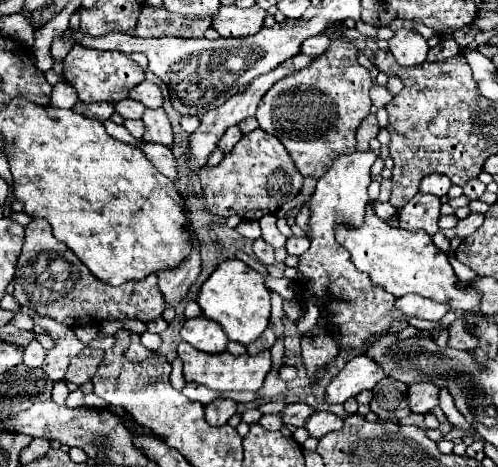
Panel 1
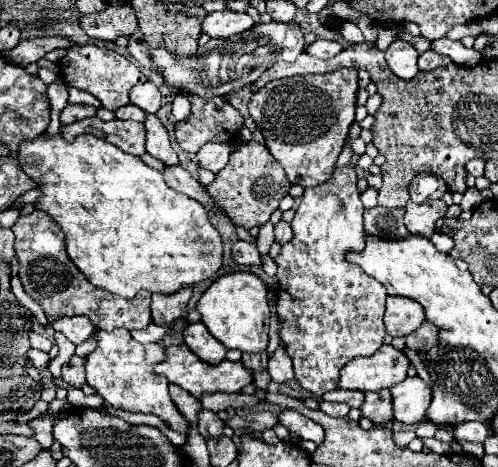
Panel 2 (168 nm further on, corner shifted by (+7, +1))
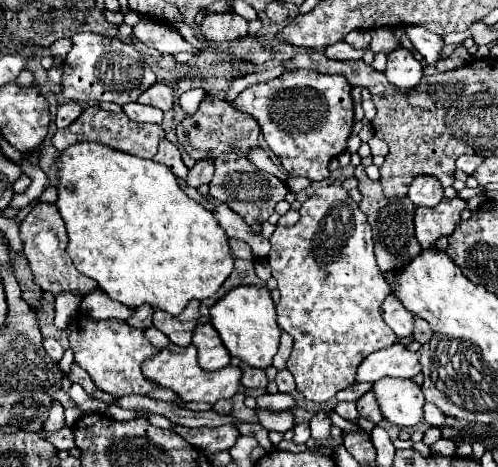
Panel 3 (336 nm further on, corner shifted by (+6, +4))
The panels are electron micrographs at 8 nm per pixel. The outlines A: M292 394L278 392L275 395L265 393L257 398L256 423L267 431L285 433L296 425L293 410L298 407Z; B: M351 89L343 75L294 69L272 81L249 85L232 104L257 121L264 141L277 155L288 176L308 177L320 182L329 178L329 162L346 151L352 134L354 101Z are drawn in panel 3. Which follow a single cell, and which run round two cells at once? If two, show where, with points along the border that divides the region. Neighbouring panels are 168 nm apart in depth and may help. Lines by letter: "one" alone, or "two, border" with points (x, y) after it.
A: two, border (257, 408), (267, 408), (273, 411), (289, 410), (291, 412)
B: one

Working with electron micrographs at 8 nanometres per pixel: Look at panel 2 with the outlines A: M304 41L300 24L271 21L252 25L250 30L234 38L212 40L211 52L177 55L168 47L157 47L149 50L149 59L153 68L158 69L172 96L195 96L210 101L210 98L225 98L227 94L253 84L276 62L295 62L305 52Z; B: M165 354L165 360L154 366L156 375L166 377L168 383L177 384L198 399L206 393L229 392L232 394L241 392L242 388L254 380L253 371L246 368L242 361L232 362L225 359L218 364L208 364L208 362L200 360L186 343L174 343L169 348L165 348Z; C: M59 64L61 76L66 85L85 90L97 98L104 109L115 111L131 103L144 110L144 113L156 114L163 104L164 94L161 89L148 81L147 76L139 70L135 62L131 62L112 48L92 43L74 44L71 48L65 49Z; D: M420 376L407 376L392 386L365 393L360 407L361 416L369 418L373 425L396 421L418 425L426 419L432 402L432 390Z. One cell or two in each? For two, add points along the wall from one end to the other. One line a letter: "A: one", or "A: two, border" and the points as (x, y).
A: one
B: one
C: two, border (147, 81), (138, 82), (129, 90), (129, 102)
D: two, border (391, 389), (393, 416), (395, 418)

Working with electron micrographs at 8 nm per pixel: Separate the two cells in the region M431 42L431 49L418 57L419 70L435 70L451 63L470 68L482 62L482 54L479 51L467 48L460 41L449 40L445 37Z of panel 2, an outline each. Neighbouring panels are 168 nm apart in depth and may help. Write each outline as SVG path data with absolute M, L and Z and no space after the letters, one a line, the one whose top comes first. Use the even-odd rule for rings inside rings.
M445 37L431 42L433 51L440 55L449 56L451 63L457 66L470 68L482 62L482 54L479 51L477 52L474 48L467 48L460 41L449 40L448 37Z
M428 49L420 54L418 60L419 70L424 71L435 70L436 68L441 68L451 64L449 56L437 54L437 52L432 49Z

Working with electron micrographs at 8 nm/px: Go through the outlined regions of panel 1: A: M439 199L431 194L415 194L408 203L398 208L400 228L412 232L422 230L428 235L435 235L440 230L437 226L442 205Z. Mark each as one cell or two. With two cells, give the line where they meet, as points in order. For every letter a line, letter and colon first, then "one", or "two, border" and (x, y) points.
A: one

